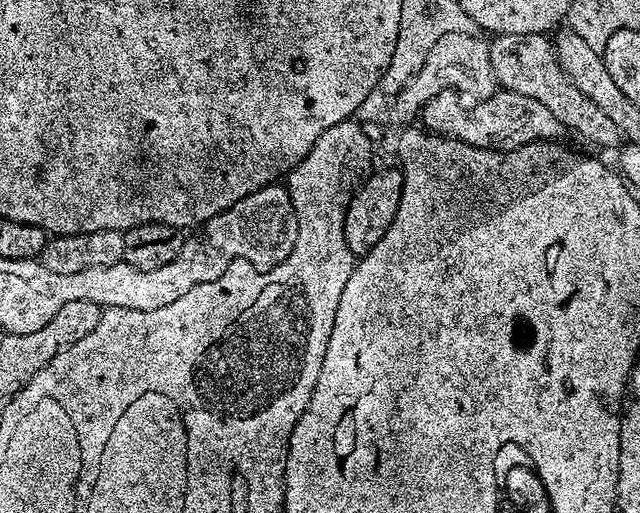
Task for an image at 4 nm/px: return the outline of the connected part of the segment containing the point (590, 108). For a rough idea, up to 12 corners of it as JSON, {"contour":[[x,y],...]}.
{"contour":[[545,34],[488,41],[501,90],[538,99],[597,150],[621,144]]}

